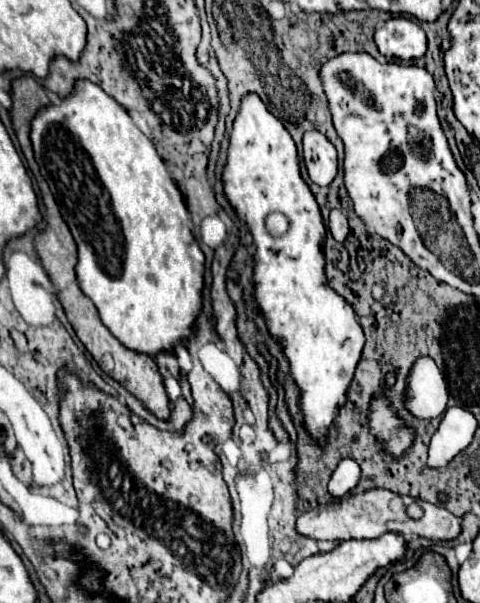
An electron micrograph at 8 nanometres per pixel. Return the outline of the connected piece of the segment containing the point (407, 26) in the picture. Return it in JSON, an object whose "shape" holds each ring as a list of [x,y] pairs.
{"shape":[[[393,17],[375,31],[375,43],[387,59],[419,59],[425,55],[427,37],[419,23],[407,17]]]}

